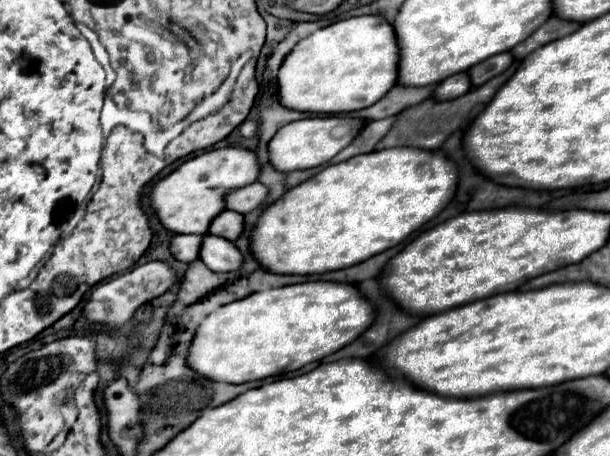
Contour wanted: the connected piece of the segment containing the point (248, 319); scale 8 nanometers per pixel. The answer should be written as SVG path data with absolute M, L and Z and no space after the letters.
M303 282L251 294L213 310L197 328L187 352L189 368L227 384L281 376L351 344L375 318L373 304L351 284Z

